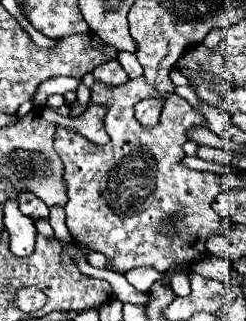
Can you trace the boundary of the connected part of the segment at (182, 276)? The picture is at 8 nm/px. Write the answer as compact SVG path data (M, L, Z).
M175 270L167 274L169 286L177 296L189 296L191 294L191 284L189 284L189 270Z

